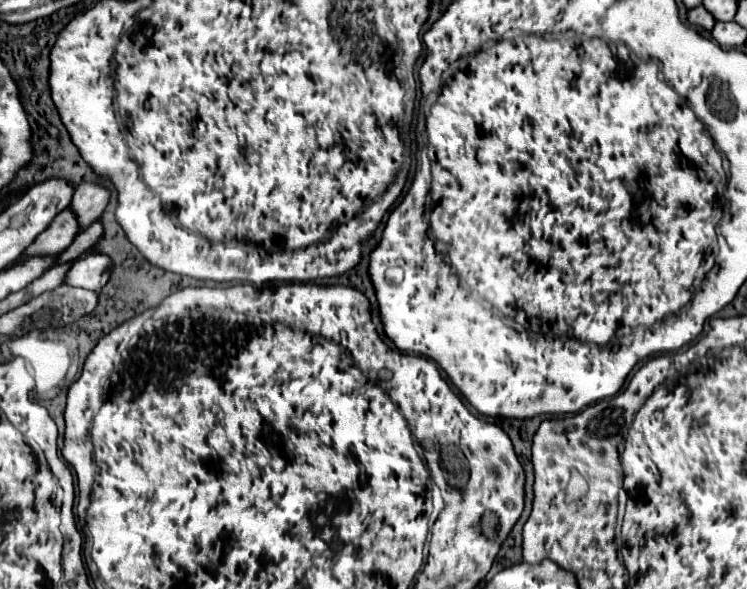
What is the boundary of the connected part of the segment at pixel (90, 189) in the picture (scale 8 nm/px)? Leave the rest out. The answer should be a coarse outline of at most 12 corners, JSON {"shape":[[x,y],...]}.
{"shape":[[83,182],[75,188],[69,208],[79,232],[99,220],[109,190]]}

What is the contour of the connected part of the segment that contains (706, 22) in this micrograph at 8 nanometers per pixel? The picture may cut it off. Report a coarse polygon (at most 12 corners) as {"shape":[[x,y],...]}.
{"shape":[[703,6],[687,12],[689,24],[711,30],[715,20]]}

